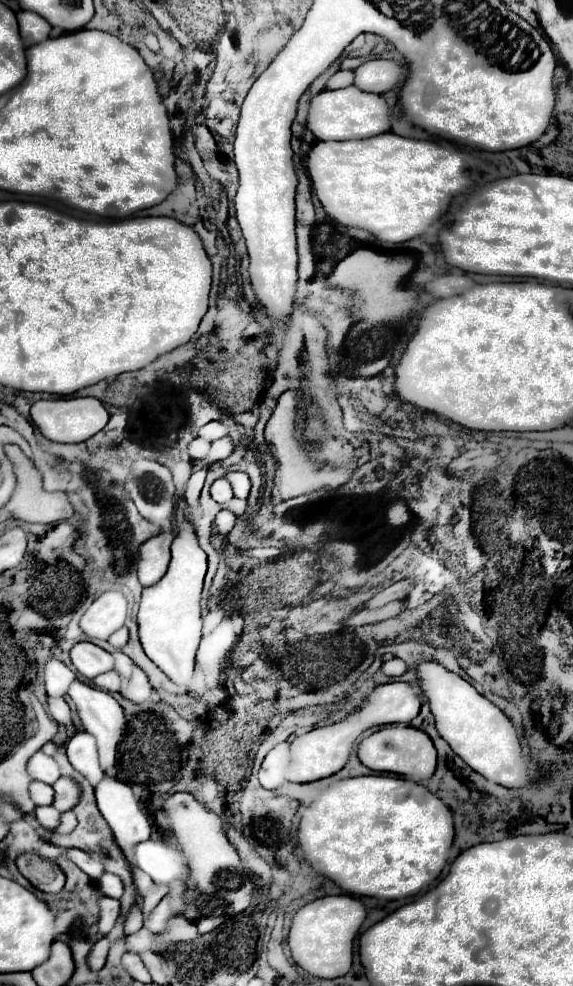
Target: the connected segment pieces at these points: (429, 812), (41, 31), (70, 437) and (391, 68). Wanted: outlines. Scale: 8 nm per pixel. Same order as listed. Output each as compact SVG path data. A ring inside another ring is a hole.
M396 776L342 778L324 788L302 812L298 846L316 874L322 874L346 894L378 900L402 900L426 890L442 872L454 840L454 820L448 806L422 784Z
M16 12L18 18L18 26L20 26L20 38L24 42L24 46L32 46L32 44L40 44L48 38L50 34L50 24L38 16L36 12Z
M56 398L34 402L30 408L30 418L48 440L62 444L76 444L100 432L108 422L108 412L98 398Z
M368 60L354 70L354 86L364 92L382 94L396 90L406 76L406 66L394 60Z

